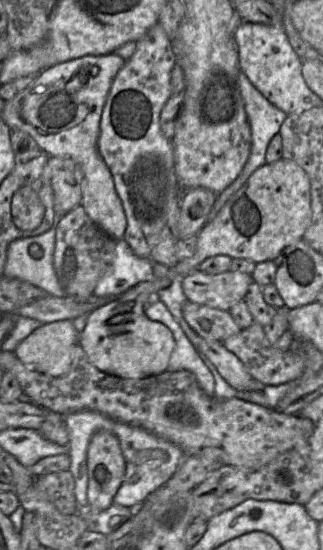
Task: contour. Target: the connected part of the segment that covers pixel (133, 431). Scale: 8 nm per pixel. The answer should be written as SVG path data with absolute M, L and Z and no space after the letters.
M115 421L112 431L104 431L116 436L125 459L123 481L113 497L115 504L130 507L143 503L150 493L170 479L185 458L184 453L177 445L143 428Z

